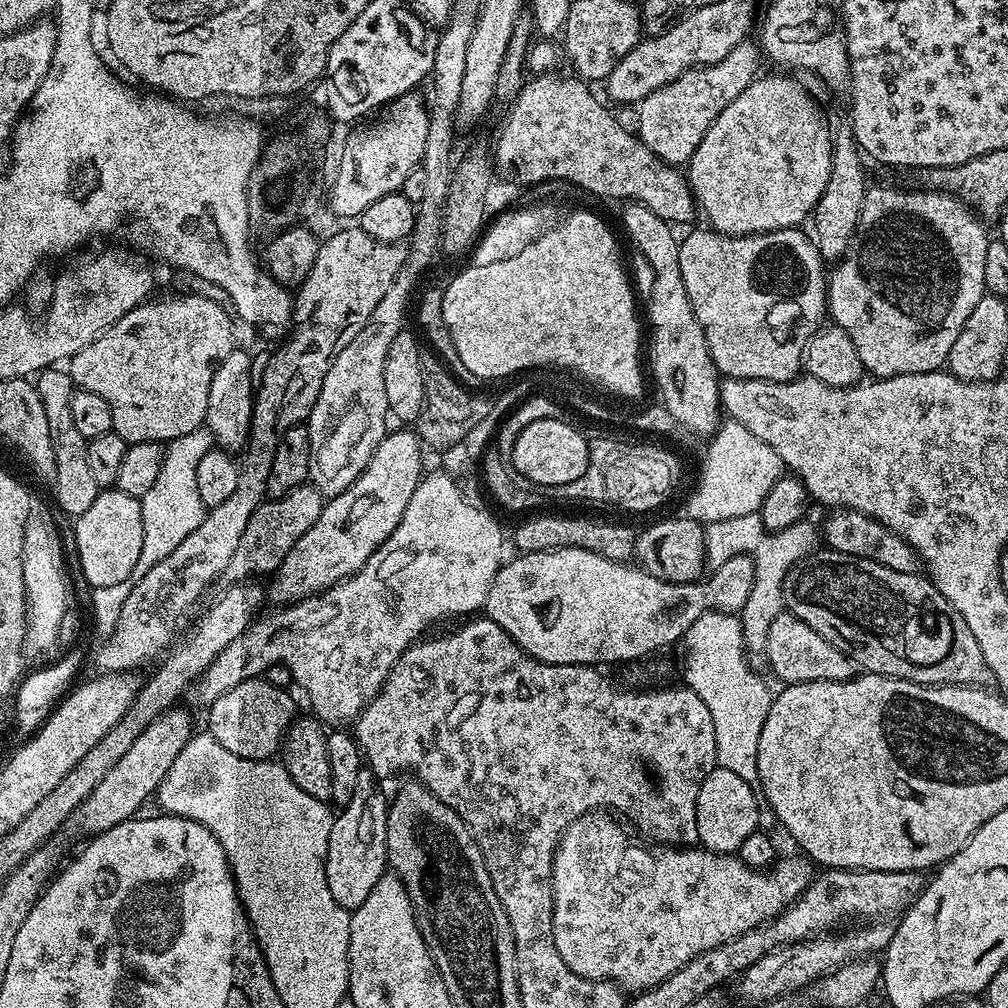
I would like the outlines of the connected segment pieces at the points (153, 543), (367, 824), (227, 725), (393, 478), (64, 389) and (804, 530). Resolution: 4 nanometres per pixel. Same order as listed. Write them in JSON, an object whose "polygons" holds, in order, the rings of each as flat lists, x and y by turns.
{"polygons":[[[204,426,194,429,190,434,182,434,182,438,167,441,162,470,158,473,158,482,154,482,154,486,150,486,150,490,146,490,146,494,139,497,142,527,145,534,142,538,141,557,138,558,136,566,137,573,150,570,159,560,166,558,166,554,170,554,170,550,174,550,174,546,178,546,178,542,182,542,182,538,194,534,194,530,198,530,198,526,203,522,206,509,202,498,198,498,198,462,201,461,202,454,213,451,213,448,214,437]],[[362,766,354,786,354,797,335,815,327,843,326,878,334,902,349,912,366,902,370,891,387,873,388,847,388,796,384,794,381,781,372,768]],[[263,678,238,682,238,686,226,690,226,694,222,694,222,698,218,698,207,709,207,731,219,744,226,746,230,754,238,754,238,758,273,759,281,751,284,733,298,715,292,694,289,689,274,686]],[[394,430,384,437,364,473,342,494,325,503,318,522,294,542,290,554,276,569,272,585,269,583,266,588,267,599,271,603,273,600,273,605,287,606,325,592,338,581,353,576,376,553,378,546,394,534,398,522,402,522,406,502,410,502,410,494,420,485,420,450,421,441,413,431]],[[53,366,39,373,34,383,38,390,38,398,42,398,42,410,46,410,46,423,50,425,50,438,54,442,54,462,58,462,54,481,57,504,55,507,60,507,70,518,77,518,93,505,102,489,98,482,94,482,86,459,89,440,74,426,74,417,70,411,70,398,74,391,72,377,63,367]],[[805,518,794,522,794,526,786,526,786,530,777,532,759,532,754,534,751,555,754,562,754,584,747,599,745,608,739,612,740,625,742,626,742,639,744,647,749,653,755,654,750,663,753,668,760,670,765,667,766,661,762,654,766,650,766,637,770,631,770,622,778,618,778,614,784,608,784,579,789,570,800,560,811,556,817,551,822,536,810,522]]]}

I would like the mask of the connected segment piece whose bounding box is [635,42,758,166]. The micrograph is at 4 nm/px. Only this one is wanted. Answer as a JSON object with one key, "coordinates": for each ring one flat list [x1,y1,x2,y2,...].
{"coordinates":[[745,42,734,46,726,58,717,64,706,64,683,72,669,84,663,84,640,101,635,127,641,142,662,162,673,166,687,165,689,158,698,150,706,130,750,86,758,75,756,69,758,48,755,43]]}

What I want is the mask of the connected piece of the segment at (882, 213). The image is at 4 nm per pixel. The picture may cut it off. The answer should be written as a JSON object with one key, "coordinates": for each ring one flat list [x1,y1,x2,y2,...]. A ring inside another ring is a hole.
{"coordinates":[[880,184,877,188,869,187,864,194,864,205,858,218,856,232,844,251,844,255,835,261,833,270,828,276,828,311,831,323,836,324,854,342,854,350,858,350,858,358,862,358,865,369,873,377,897,376,898,374,922,374,923,372,938,372,947,365,948,355,962,334,962,326,966,326,966,318,970,318,974,306,986,295,984,287,984,270,986,263,986,246,990,239,985,221,977,216,964,201,948,192,934,188,915,186,916,188,895,188,892,184]]}

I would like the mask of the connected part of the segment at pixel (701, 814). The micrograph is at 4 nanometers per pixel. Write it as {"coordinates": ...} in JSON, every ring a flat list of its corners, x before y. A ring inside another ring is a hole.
{"coordinates":[[715,767,702,782,698,790,698,834,699,843,708,851,717,854,739,853,742,842,757,831,760,820,760,804,757,793,752,793,753,785,749,781,738,778,731,770],[756,796,757,800,756,801]]}

